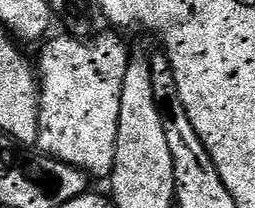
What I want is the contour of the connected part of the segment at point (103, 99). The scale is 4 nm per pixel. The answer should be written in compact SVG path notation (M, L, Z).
M100 34L81 40L71 36L64 38L52 38L40 50L40 62L38 58L38 85L40 87L40 111L38 112L38 128L35 145L41 146L43 153L49 158L56 158L60 162L65 162L68 166L73 166L84 171L85 174L93 179L111 175L114 168L114 152L116 151L116 141L118 140L118 108L122 100L122 80L124 79L124 68L126 65L126 53L124 46L112 34Z

